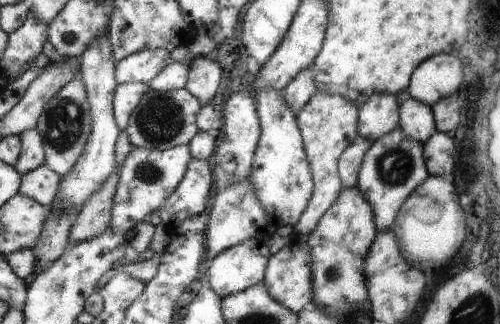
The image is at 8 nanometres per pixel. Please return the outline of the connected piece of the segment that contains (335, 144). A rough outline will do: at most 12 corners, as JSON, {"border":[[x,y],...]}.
{"border":[[318,91],[297,115],[314,193],[295,225],[312,233],[343,189],[338,160],[359,107]]}

